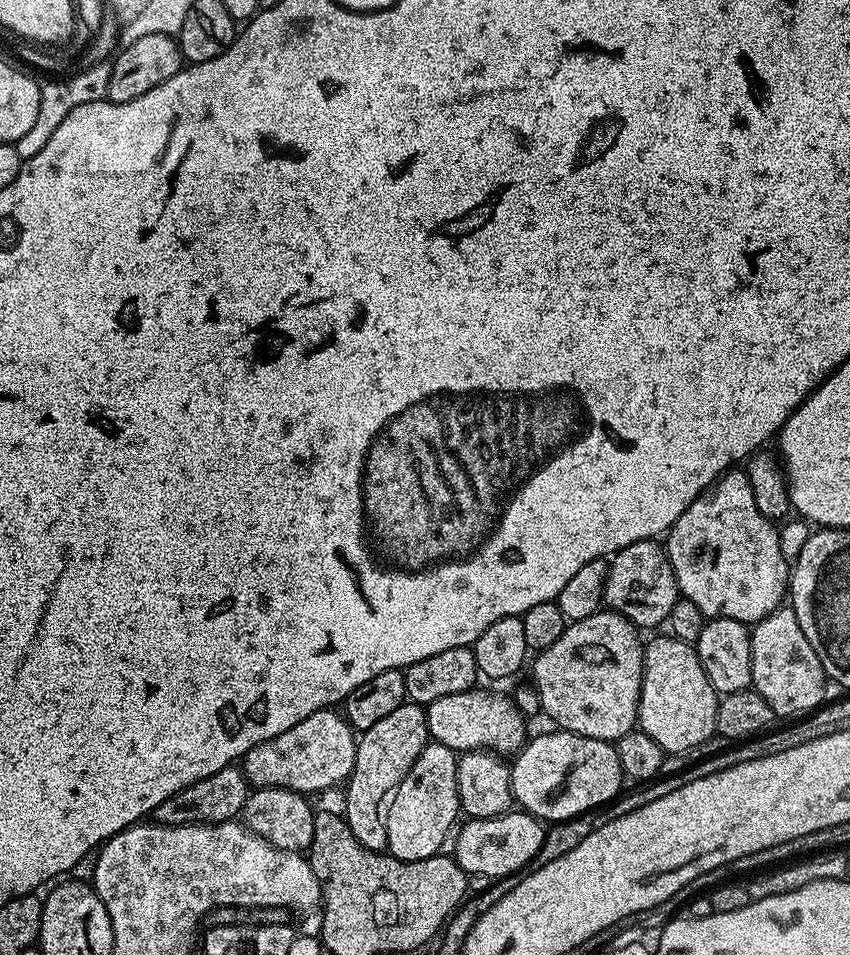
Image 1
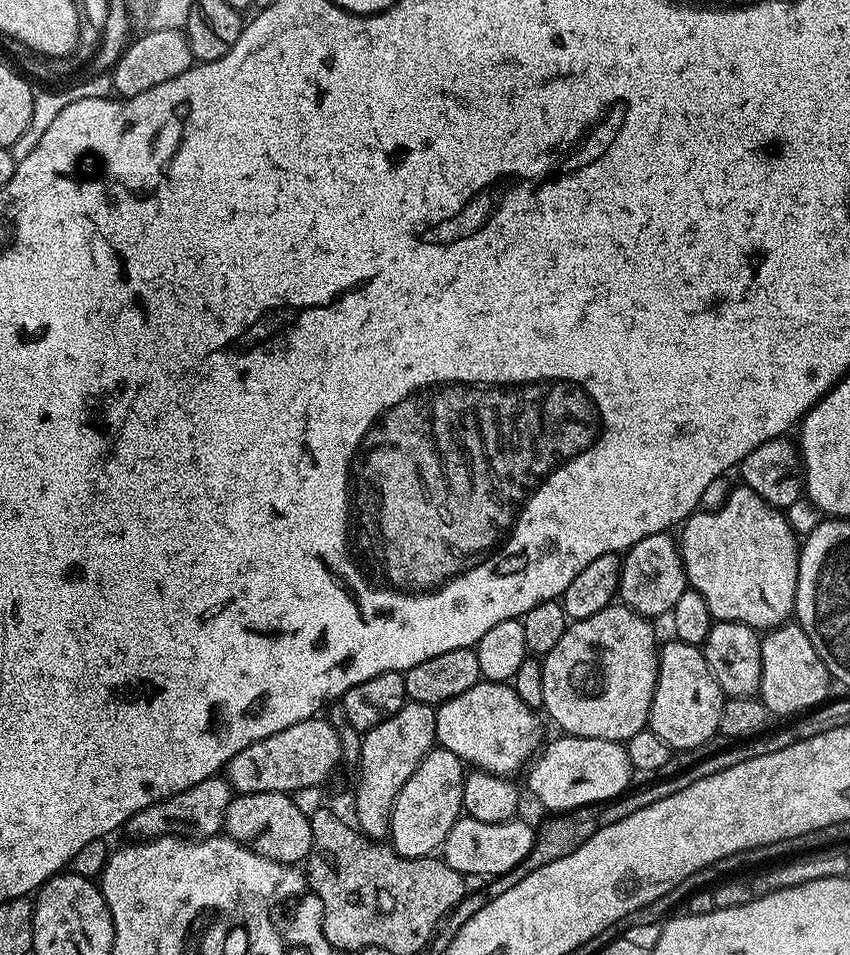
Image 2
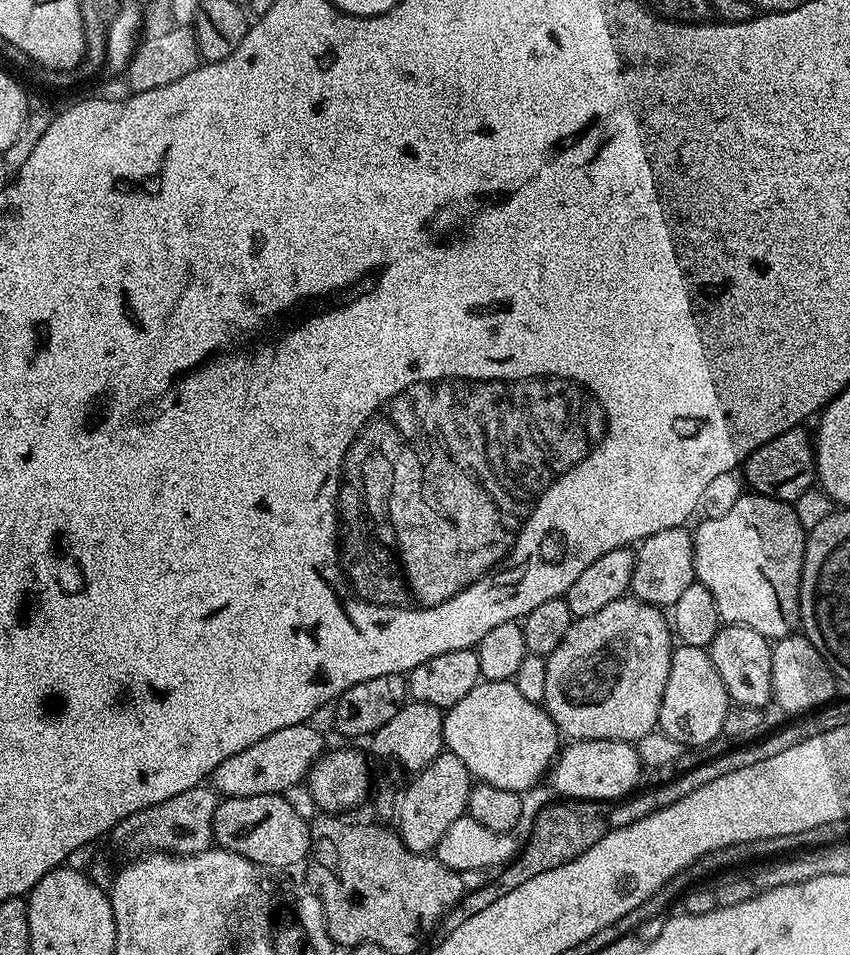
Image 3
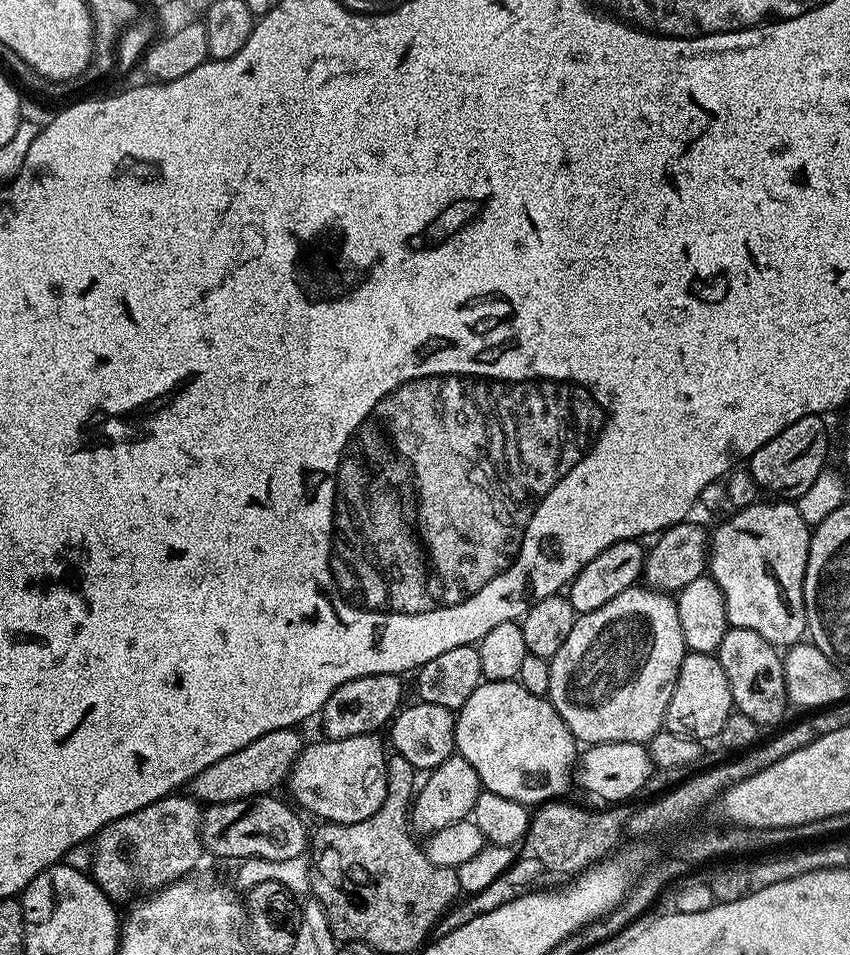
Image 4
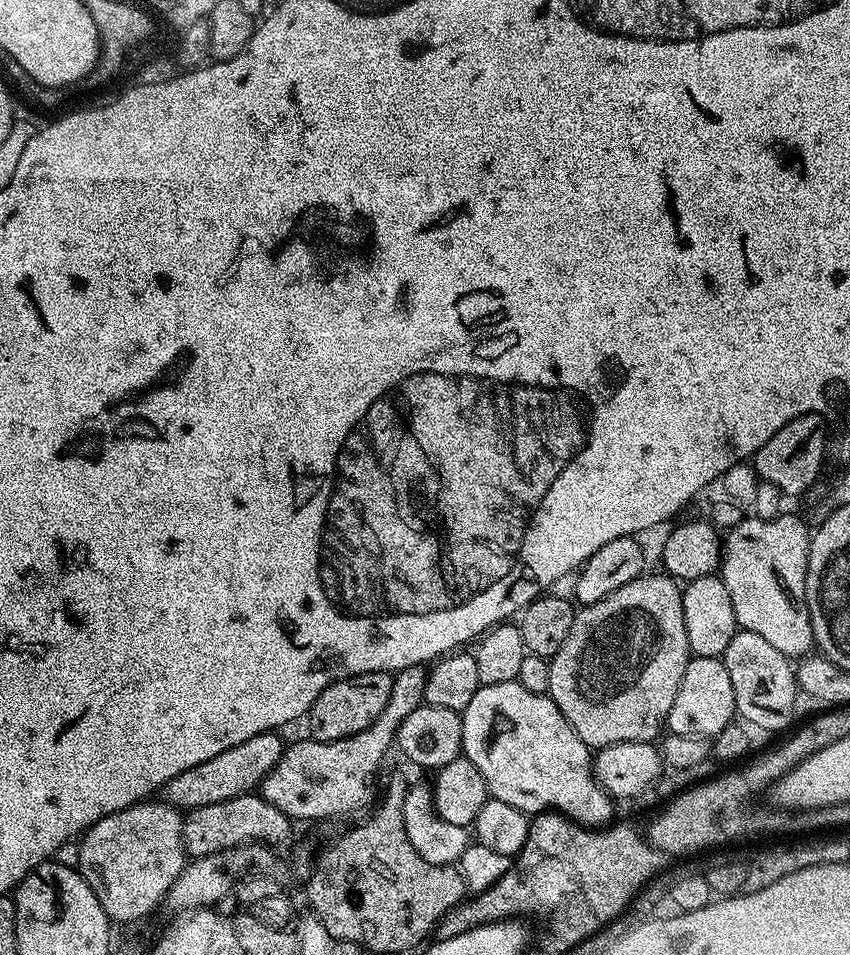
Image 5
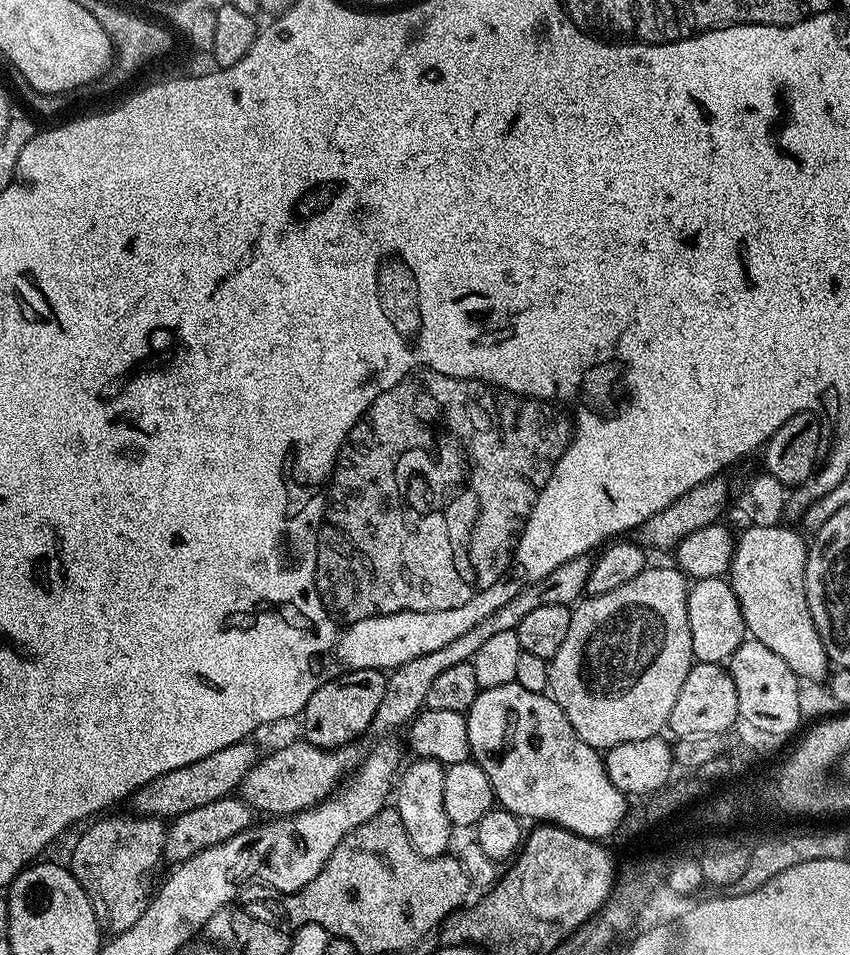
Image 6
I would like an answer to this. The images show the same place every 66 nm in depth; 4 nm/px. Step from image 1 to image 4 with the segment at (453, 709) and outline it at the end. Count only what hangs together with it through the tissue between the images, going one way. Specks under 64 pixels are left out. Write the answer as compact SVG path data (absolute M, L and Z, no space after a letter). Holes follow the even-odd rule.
M484 680L466 698L466 702L455 713L456 752L474 766L483 791L502 794L525 806L539 806L565 795L564 791L574 780L574 765L578 760L578 741L566 722L558 714L551 700L530 694L519 680Z

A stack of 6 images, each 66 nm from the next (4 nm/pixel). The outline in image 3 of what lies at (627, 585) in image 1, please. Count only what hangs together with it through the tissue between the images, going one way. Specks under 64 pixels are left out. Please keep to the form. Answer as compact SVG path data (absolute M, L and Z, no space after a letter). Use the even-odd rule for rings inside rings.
M687 527L662 530L653 536L639 541L635 549L636 561L630 592L635 599L643 604L654 604L664 610L686 591L696 580L694 570L694 554L692 553L692 532Z

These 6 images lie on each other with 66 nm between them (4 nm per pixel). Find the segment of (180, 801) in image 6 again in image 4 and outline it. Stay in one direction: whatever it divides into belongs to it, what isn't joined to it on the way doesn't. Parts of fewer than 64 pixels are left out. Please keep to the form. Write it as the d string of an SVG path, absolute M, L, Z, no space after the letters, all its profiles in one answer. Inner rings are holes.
M279 728L270 734L262 734L250 746L242 746L242 750L234 750L234 754L226 754L226 758L218 758L214 766L206 766L202 774L194 781L195 799L209 804L225 804L235 800L251 800L253 796L271 793L285 783L292 772L294 762L302 747L299 731L296 728Z

